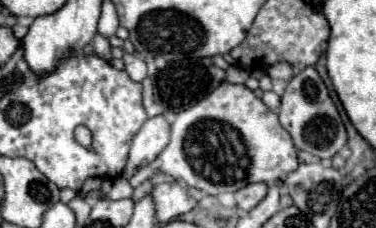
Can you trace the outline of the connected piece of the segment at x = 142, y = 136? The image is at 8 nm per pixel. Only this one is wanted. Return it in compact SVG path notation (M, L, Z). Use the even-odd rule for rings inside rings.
M163 114L149 118L141 130L135 134L129 150L129 160L123 170L123 178L133 176L139 168L151 164L169 144L169 128L171 124Z

